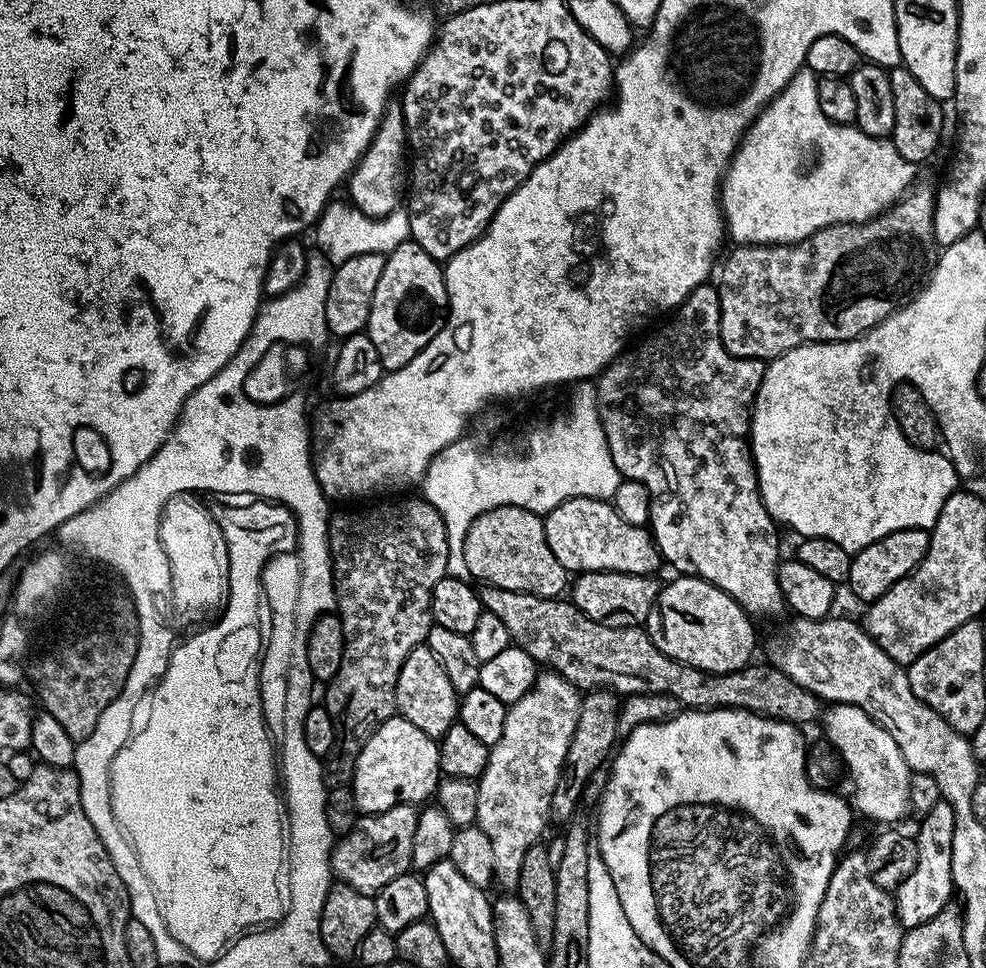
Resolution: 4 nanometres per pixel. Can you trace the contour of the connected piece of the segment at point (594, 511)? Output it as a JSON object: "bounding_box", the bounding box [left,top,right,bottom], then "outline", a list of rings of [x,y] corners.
{"bounding_box":[543,496,658,576],"outline":[[[576,496],[543,517],[544,533],[554,558],[569,573],[628,572],[631,576],[655,573],[658,549],[647,527],[627,524],[611,503]]]}

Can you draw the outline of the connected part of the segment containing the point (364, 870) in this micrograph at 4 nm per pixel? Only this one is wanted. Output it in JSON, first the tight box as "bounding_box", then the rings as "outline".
{"bounding_box":[332,804,418,894],"outline":[[[399,804],[385,812],[364,814],[361,820],[335,841],[332,850],[332,875],[339,883],[354,886],[354,890],[374,894],[412,868],[414,826],[418,826],[418,808],[414,804]]]}

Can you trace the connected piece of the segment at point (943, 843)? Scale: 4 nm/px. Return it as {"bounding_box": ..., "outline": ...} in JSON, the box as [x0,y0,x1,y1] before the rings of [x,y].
{"bounding_box":[894,799,954,929],"outline":[[[940,799],[938,806],[930,810],[930,814],[919,821],[920,832],[915,833],[918,846],[918,862],[914,870],[901,882],[894,891],[894,916],[904,923],[905,929],[922,926],[922,922],[930,922],[954,896],[952,882],[952,855],[954,854],[954,810]]]}

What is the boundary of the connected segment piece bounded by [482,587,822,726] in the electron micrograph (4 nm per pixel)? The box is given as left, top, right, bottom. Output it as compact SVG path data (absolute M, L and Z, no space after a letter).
M485 587L482 604L487 611L502 618L511 643L532 657L537 665L547 666L551 671L568 679L577 690L611 690L621 697L629 696L671 696L677 705L688 710L710 708L742 708L745 712L756 712L760 716L786 720L790 724L805 726L811 720L819 721L822 716L822 701L810 690L798 686L794 678L784 673L779 666L749 663L736 672L699 672L689 664L661 654L653 644L651 636L643 627L613 628L610 624L600 624L589 616L581 614L576 605L564 598L551 596L531 596L529 592L511 592L501 588Z

